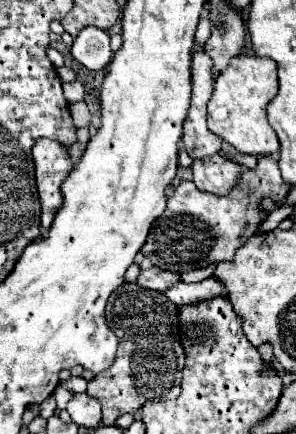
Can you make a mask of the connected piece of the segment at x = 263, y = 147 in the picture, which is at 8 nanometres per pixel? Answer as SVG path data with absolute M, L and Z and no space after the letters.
M236 56L228 64L226 70L222 70L214 84L214 96L208 102L208 130L214 132L220 140L228 142L242 154L252 156L278 156L280 142L272 126L266 118L266 108L272 102L272 98L278 94L278 78L276 78L276 64L270 58L256 58L256 56Z

